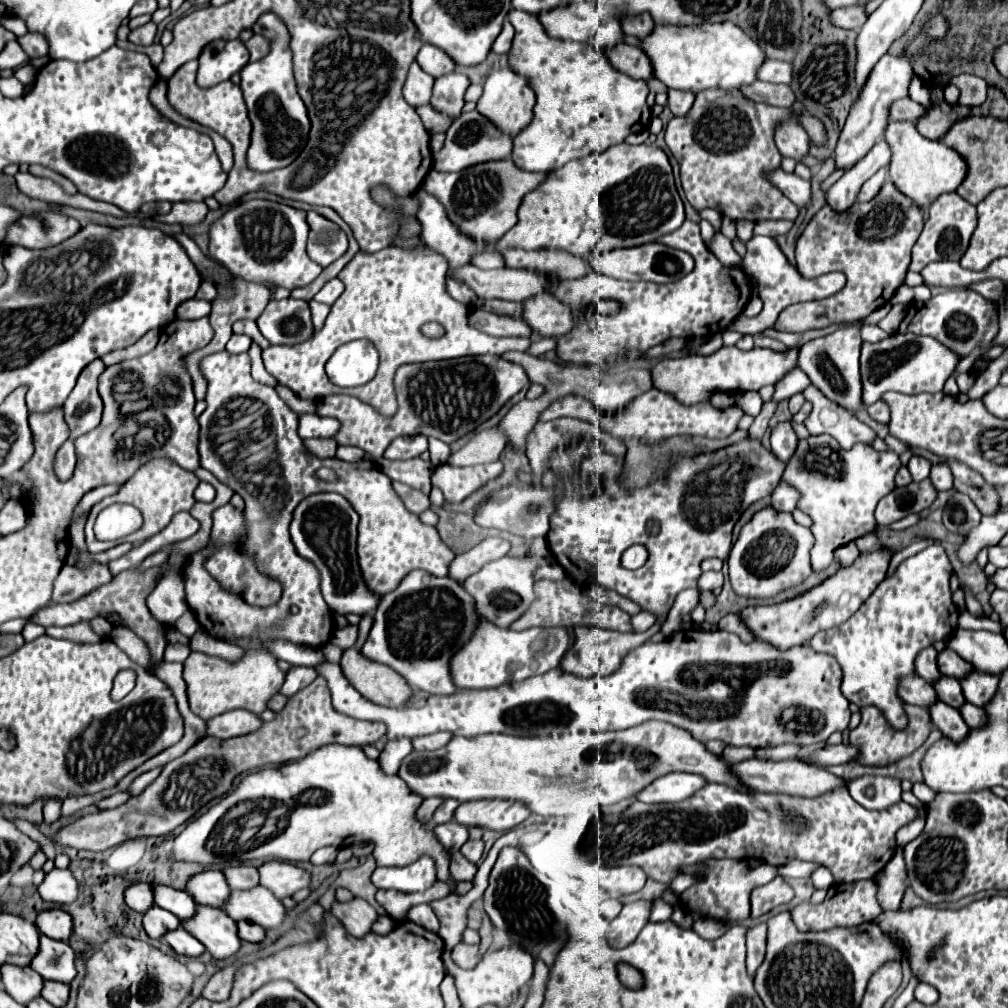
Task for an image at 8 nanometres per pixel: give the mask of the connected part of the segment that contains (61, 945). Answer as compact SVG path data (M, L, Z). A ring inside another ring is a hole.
M40 936L40 952L30 964L44 980L70 984L76 978L76 954L66 942Z

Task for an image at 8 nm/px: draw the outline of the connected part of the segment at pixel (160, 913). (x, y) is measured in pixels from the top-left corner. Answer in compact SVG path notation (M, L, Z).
M150 908L146 914L144 914L144 930L148 932L150 938L156 938L156 940L164 940L164 936L170 932L170 930L176 930L180 926L180 920L168 912L168 910L162 910L162 908Z

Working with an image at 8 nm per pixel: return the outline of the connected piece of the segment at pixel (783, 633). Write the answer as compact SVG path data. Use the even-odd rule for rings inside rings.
M888 548L880 552L860 554L852 566L840 568L832 578L828 578L826 582L822 582L820 586L812 588L802 596L774 606L750 606L744 608L740 614L758 640L766 640L780 650L802 646L816 632L834 628L844 620L848 620L860 608L860 604L874 592L874 588L886 578L890 558L892 558L892 550Z

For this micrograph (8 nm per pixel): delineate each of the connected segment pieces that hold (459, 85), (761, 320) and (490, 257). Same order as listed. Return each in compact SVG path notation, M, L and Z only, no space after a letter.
M448 72L436 78L432 108L450 116L458 116L464 106L464 92L470 86L470 80L462 72Z
M754 236L746 242L746 256L742 260L742 268L750 274L754 274L756 278L756 284L758 284L758 296L762 298L764 302L764 308L762 312L758 314L758 318L736 318L728 330L736 330L736 332L742 332L742 334L758 334L766 328L774 328L774 322L776 322L776 316L779 316L780 312L789 305L824 299L836 292L839 292L846 284L846 277L840 272L830 272L826 276L820 276L820 278L802 278L798 274L798 270L794 266L788 264L786 256L782 254L782 250L778 248L776 240L774 238L768 238L768 236Z
M488 252L488 254L474 256L472 264L478 266L478 268L482 268L482 270L496 270L496 268L504 268L504 258L502 258L502 254Z

